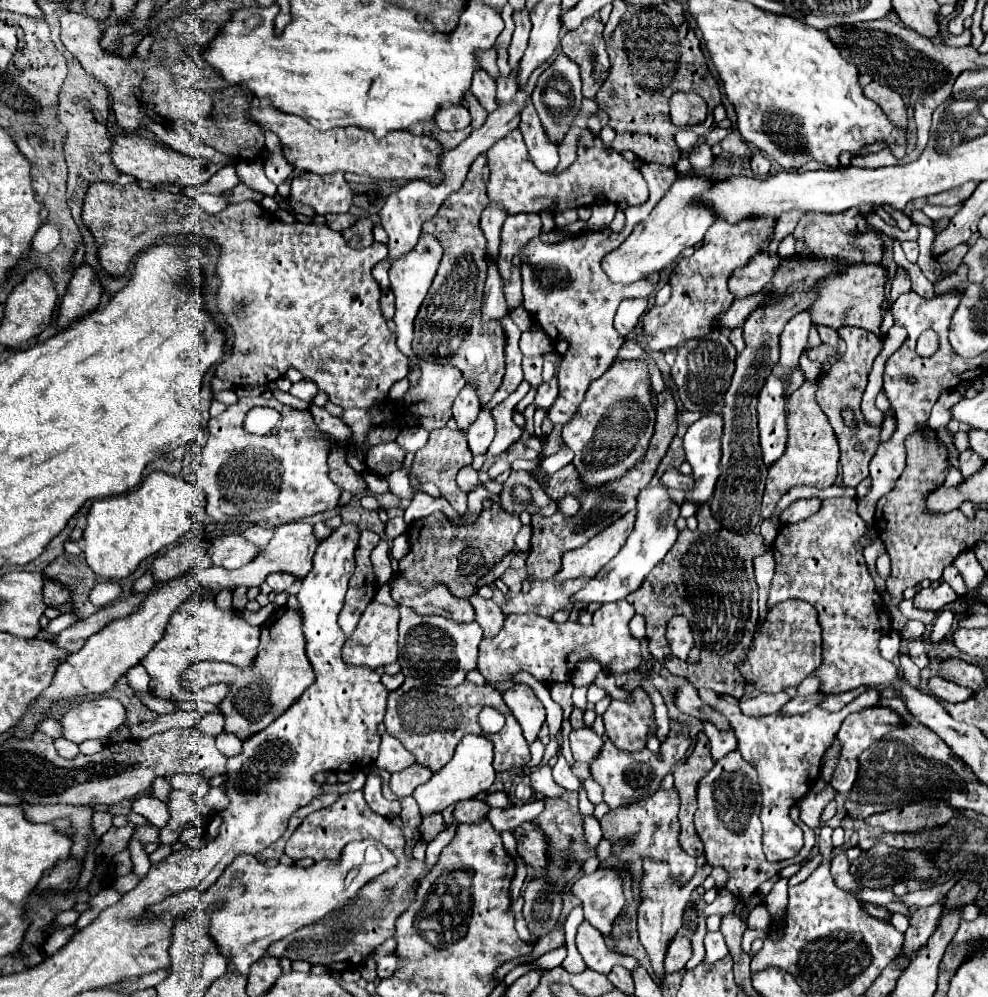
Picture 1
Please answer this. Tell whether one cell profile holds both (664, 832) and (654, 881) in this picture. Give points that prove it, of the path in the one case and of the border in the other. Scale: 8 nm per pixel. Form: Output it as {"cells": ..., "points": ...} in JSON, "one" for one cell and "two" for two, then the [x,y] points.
{"cells":"two","points":[[642,897],[640,881],[644,877],[644,869],[642,869],[644,859],[653,859],[667,863],[670,866],[670,873],[675,878]]}

